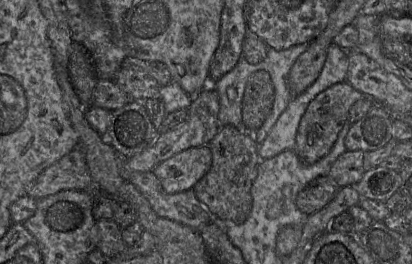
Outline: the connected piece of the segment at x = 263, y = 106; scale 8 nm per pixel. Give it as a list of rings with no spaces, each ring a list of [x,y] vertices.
[[[267,71],[253,73],[248,79],[243,100],[242,119],[247,132],[258,146],[266,139],[270,130],[262,127],[272,110],[275,92],[271,77]]]

